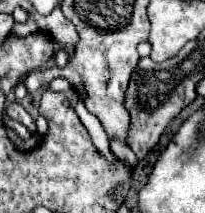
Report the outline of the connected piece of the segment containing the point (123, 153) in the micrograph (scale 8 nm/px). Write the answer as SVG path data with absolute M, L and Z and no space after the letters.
M111 137L109 145L111 145L111 151L113 151L113 155L115 155L117 159L125 161L132 170L136 167L138 159L130 147L121 145L121 141L117 141L117 137Z

